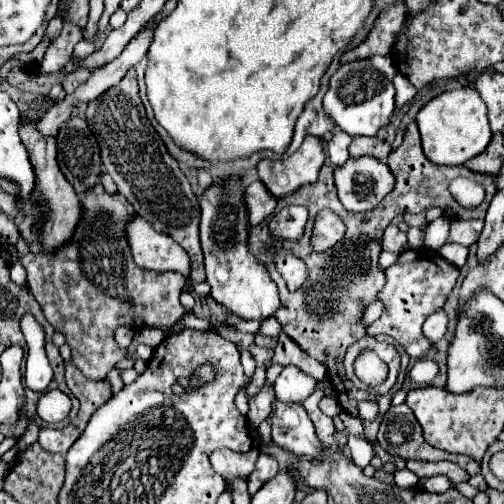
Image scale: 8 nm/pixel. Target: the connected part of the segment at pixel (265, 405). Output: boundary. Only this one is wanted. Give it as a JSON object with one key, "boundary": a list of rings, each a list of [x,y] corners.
{"boundary":[[[264,384],[264,388],[248,401],[248,421],[252,428],[258,428],[259,425],[265,421],[272,412],[272,402],[274,402],[274,386]]]}

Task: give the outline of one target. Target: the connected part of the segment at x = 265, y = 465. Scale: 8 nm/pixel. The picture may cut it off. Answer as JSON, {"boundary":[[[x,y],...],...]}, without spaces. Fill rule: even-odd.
{"boundary":[[[260,452],[258,460],[256,460],[256,468],[254,472],[248,476],[248,492],[256,494],[260,486],[264,486],[264,482],[268,482],[270,478],[274,478],[278,474],[278,462],[274,456]]]}

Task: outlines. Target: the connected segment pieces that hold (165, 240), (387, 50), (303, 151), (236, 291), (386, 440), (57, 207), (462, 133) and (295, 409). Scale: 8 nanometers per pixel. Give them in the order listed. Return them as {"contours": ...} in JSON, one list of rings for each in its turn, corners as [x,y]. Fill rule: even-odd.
{"contours":[[[[134,216],[126,228],[128,246],[132,250],[134,262],[144,270],[156,272],[180,272],[188,276],[190,260],[188,254],[162,232],[156,232],[144,218]]],[[[396,2],[394,6],[380,12],[380,16],[374,22],[372,30],[368,32],[366,40],[362,44],[358,44],[356,48],[344,52],[340,56],[340,64],[360,60],[360,58],[368,58],[368,56],[374,56],[374,54],[390,56],[392,44],[396,40],[394,36],[400,32],[404,18],[406,18],[406,2]]],[[[306,136],[302,146],[286,160],[260,160],[258,174],[266,190],[274,198],[284,198],[306,184],[318,180],[318,172],[324,166],[324,150],[318,138]]],[[[232,178],[224,182],[220,188],[210,186],[202,194],[202,218],[200,218],[200,242],[204,252],[206,276],[210,282],[212,298],[226,306],[232,314],[242,320],[266,320],[276,314],[280,306],[278,288],[270,280],[266,268],[256,262],[256,258],[248,252],[248,218],[246,204],[242,200],[244,186],[240,178]]],[[[392,406],[380,424],[378,432],[380,446],[390,456],[400,456],[404,460],[424,460],[424,462],[438,462],[438,460],[450,460],[458,464],[462,470],[466,470],[470,476],[480,474],[480,464],[468,456],[456,456],[444,450],[418,450],[422,444],[426,444],[422,436],[422,428],[418,420],[414,418],[414,412],[406,406]]],[[[26,116],[32,122],[20,124],[20,138],[24,140],[24,146],[28,148],[28,158],[32,160],[32,168],[36,172],[36,192],[28,196],[28,200],[20,202],[22,208],[22,222],[18,224],[20,238],[28,244],[30,252],[56,252],[60,244],[68,244],[72,240],[72,232],[76,230],[76,224],[80,222],[80,200],[70,186],[70,182],[64,178],[64,174],[58,168],[56,162],[56,140],[44,138],[38,134],[36,124],[40,116]]],[[[474,88],[452,90],[432,98],[418,112],[416,122],[420,128],[422,148],[426,158],[442,166],[460,166],[468,162],[470,158],[482,154],[492,138],[488,116],[486,116],[486,104]]],[[[276,402],[272,414],[272,444],[310,458],[322,458],[324,446],[320,444],[314,424],[302,404]]]]}

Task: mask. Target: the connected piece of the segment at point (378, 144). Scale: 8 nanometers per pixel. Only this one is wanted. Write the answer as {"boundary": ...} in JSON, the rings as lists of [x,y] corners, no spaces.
{"boundary":[[[358,136],[358,138],[354,138],[354,140],[352,140],[352,144],[350,144],[350,156],[352,156],[352,158],[360,158],[360,156],[374,156],[374,158],[378,158],[378,160],[384,160],[390,152],[392,152],[390,144],[388,144],[388,142],[378,140],[376,136],[374,136],[374,138]]]}

